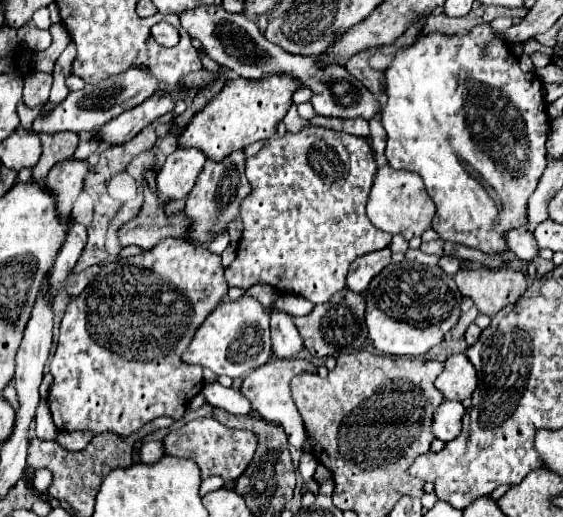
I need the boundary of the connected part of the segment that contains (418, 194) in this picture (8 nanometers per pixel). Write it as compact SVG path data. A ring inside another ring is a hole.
M390 165L378 167L376 177L374 177L374 185L370 189L368 205L366 205L368 219L374 223L374 227L388 231L392 235L400 233L406 239L420 237L426 229L430 229L430 223L434 219L434 211L436 211L436 205L434 205L432 197L428 195L420 175L410 173L410 171L396 171Z

